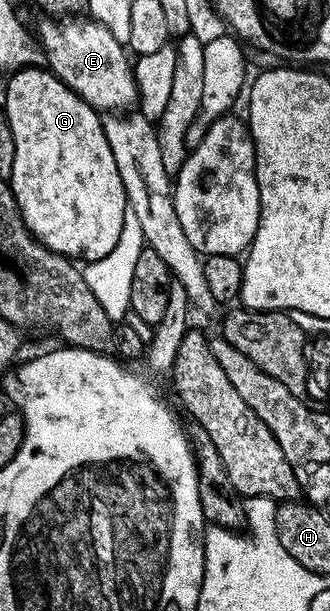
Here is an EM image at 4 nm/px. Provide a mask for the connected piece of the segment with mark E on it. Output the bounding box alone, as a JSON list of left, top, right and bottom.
[39,18,138,110]

